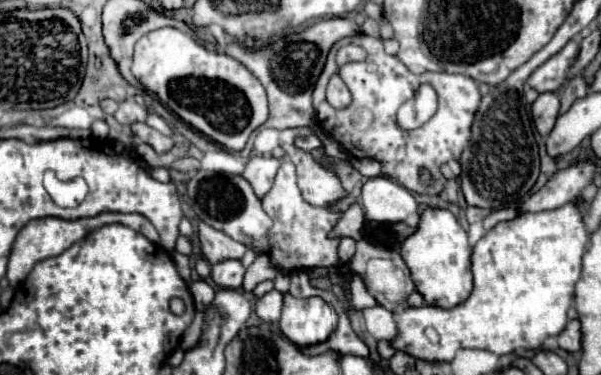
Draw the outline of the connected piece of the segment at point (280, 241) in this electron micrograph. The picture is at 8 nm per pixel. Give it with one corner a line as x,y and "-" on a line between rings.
285,160
277,172
273,188
263,198
263,210
271,216
273,226
269,230
271,262
285,272
313,268
313,266
333,266
337,262
337,246
339,240
331,240
327,234
337,224
339,214
331,208
317,208
303,200
301,190
297,186
297,174
291,160

